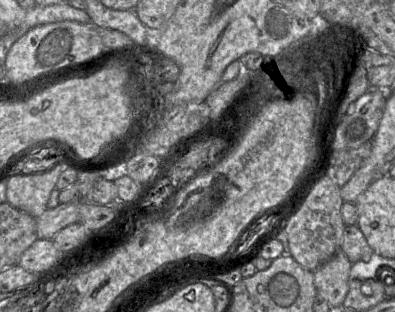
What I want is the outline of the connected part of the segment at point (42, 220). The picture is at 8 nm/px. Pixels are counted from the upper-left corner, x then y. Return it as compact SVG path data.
M79 201L61 204L46 209L36 218L36 233L39 239L52 239L66 226L79 221Z

